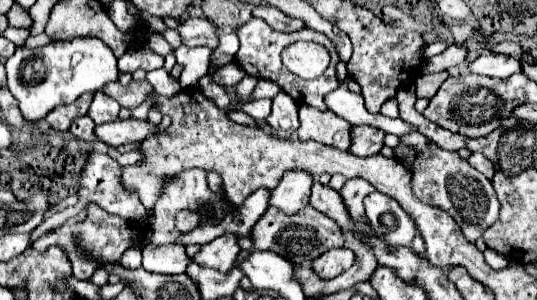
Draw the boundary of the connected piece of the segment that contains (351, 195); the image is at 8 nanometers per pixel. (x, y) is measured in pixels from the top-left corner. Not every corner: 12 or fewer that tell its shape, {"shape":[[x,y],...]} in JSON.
{"shape":[[350,178],[340,190],[352,220],[366,222],[362,200],[376,188],[362,178]]}

